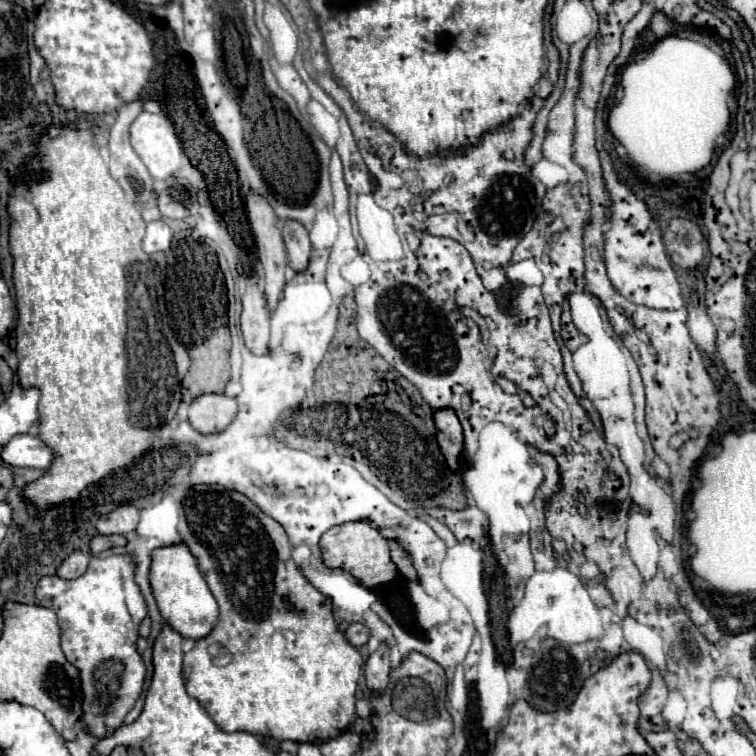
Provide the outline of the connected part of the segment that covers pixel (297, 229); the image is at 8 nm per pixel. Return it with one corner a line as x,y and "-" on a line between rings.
290,220
284,224
282,232
284,232
288,264
292,266
294,272
304,272
308,266
308,260
310,260
310,252
312,252
308,230
302,224

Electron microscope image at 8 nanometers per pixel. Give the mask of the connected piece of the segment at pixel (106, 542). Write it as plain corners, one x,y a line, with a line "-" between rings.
94,536
90,540
90,548
92,548
92,554
100,554
106,550
106,546
124,546
126,544
126,538
124,536

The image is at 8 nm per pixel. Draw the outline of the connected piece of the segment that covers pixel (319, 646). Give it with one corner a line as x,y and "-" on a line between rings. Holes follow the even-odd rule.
192,486
186,494
186,502
182,506
180,512
180,536
184,540
184,544
190,548
190,552
194,554
194,558
198,560
198,568
210,588
210,592
214,594
218,608
220,608
220,618
216,628
202,640
196,642
196,646
184,654
184,678
186,678
186,690
192,698
196,698
204,710
210,714
210,718
214,720
214,724
220,730
226,732
250,732
250,734
262,734
262,736
272,736
278,742
284,740
294,740
294,742
326,742
330,738
340,736
348,724
352,724
356,720
356,712
354,712
354,702
356,702
356,686
358,686
358,678
362,674
362,656
360,652
346,642
344,634
336,630
336,622
334,622
334,614
332,614
332,602
330,598
326,598
322,592
318,592
304,576
300,570
296,570
296,564
292,560
292,548
288,544
288,536
284,532
284,528
272,520
270,516
266,516
254,502
250,502
244,494
238,494
234,490
226,490
222,486
-
212,644
220,644
224,646
228,652
212,652

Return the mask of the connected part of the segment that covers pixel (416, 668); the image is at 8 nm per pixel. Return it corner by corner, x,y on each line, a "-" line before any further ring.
412,652
408,658
404,658
402,664
392,672
392,676
418,676
424,682
428,682
432,688
440,688
440,690
444,688
444,680
446,680
442,666
420,652

